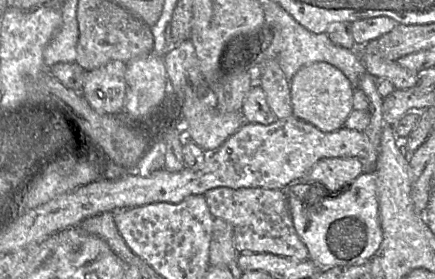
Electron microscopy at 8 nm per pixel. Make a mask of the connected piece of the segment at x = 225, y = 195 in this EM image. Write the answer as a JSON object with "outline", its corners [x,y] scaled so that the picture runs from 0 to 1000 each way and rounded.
{"outline":[[[499,670],[478,681],[469,706],[487,774],[513,785],[531,806],[538,885],[549,910],[559,900],[577,900],[621,907],[687,935],[710,925],[708,892],[676,817],[655,685]]]}

